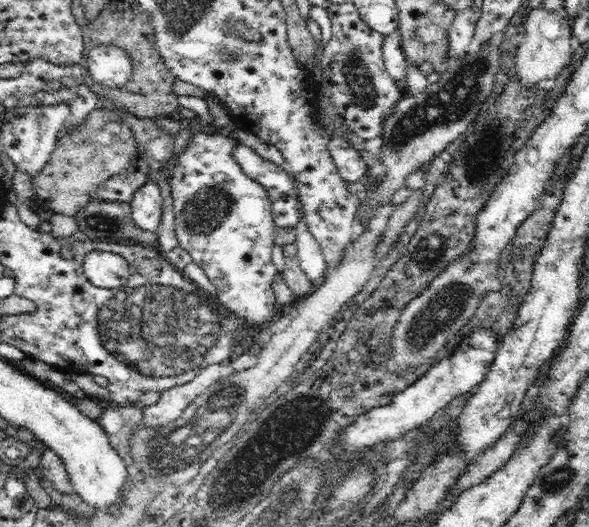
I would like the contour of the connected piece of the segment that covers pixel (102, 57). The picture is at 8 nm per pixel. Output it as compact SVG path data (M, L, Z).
M117 46L92 47L88 53L87 64L93 81L107 87L127 85L132 73L129 54Z

